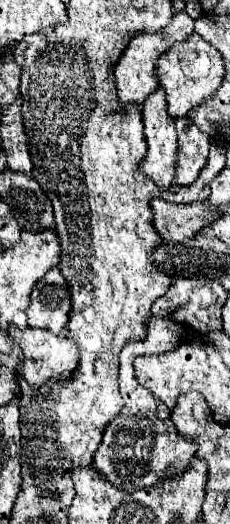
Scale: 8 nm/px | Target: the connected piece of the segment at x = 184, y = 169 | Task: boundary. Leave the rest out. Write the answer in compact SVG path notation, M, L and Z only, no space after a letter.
M187 116L177 118L177 134L179 134L179 148L177 148L173 184L191 186L207 162L209 136L203 134L203 130L199 130Z

